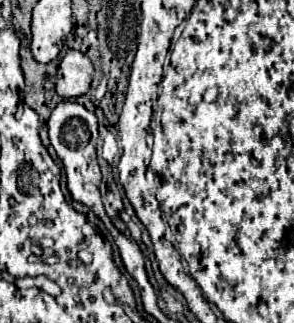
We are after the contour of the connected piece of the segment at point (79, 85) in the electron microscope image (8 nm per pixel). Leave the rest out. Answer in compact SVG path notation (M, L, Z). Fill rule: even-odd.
M67 51L57 71L57 95L63 99L77 99L91 87L93 63L81 51Z

